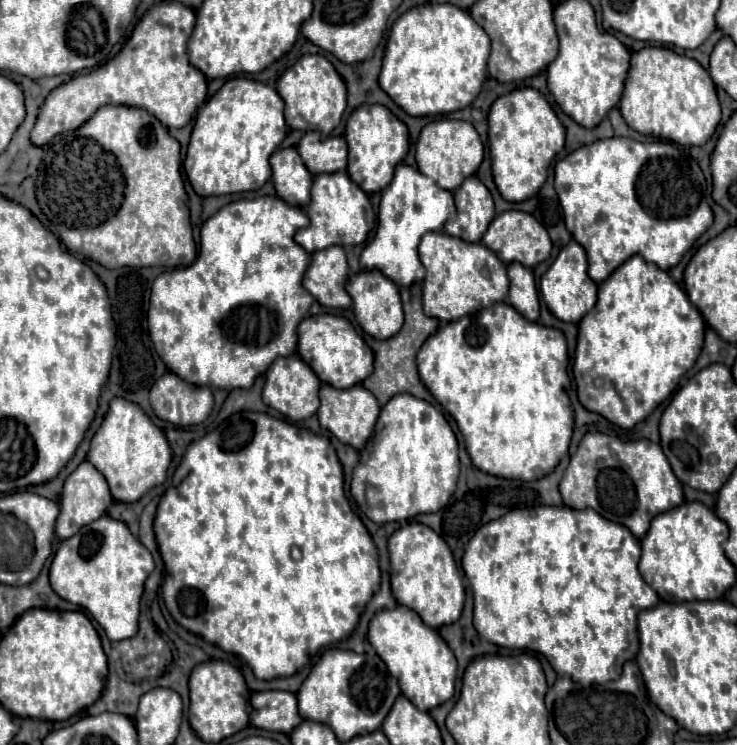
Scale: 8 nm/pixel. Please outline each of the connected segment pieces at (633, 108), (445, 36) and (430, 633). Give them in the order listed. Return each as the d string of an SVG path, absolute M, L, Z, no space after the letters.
M644 47L632 53L628 77L624 81L624 91L622 91L622 99L618 107L620 107L624 121L634 131L644 133L644 135L672 139L678 145L704 145L716 131L716 125L720 123L718 95L716 95L716 87L708 71L696 59L678 55L676 51L668 47Z
M422 3L400 15L386 43L380 87L408 115L444 115L468 107L486 79L490 39L468 11L450 3Z
M396 605L394 609L378 611L370 619L368 641L380 659L384 659L390 675L400 681L402 693L412 699L420 711L430 711L454 695L456 657L438 631L428 627L412 609Z

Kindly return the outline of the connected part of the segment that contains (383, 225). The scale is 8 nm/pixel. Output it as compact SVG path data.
M400 163L392 183L382 191L378 209L378 227L360 255L364 269L380 269L396 285L408 287L424 279L424 265L418 257L418 243L426 231L440 231L442 225L456 215L450 191L444 191L434 179L428 179L418 169Z

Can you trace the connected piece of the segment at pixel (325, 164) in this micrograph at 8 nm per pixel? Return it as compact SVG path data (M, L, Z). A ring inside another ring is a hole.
M308 131L296 149L312 175L324 171L346 171L348 145L344 137L322 137L320 131Z

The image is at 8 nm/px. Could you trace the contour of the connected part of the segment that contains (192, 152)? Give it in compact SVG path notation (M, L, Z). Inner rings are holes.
M244 77L228 79L196 115L184 159L186 177L202 197L258 189L270 179L268 157L280 147L286 133L284 101L274 87Z

